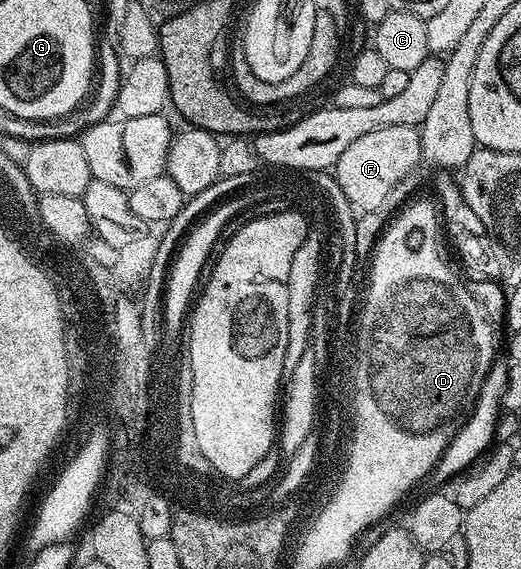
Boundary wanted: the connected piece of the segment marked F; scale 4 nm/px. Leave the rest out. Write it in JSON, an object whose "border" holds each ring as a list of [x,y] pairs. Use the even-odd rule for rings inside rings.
{"border":[[[385,126],[381,130],[373,130],[373,134],[364,134],[362,138],[357,138],[357,142],[351,143],[336,162],[333,175],[352,207],[362,210],[380,205],[397,182],[401,182],[404,176],[412,175],[411,167],[420,163],[420,160],[418,127]]]}

